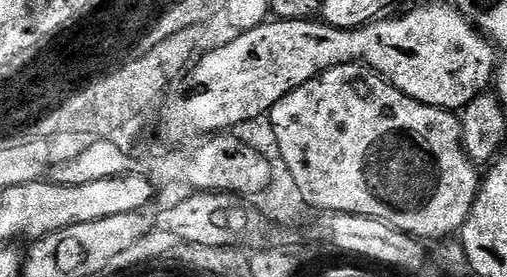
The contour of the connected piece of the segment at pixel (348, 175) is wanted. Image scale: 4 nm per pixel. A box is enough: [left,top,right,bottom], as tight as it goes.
[268,62,480,242]

